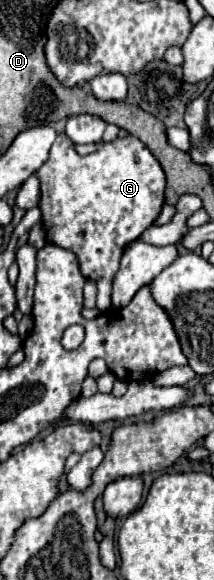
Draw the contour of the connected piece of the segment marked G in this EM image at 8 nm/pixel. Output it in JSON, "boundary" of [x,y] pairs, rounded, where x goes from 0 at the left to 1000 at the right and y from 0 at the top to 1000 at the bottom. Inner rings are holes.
{"boundary":[[[271,231],[234,259],[224,279],[187,293],[168,293],[168,303],[187,307],[187,328],[196,328],[178,359],[196,366],[196,393],[215,400],[215,417],[355,438],[383,476],[449,486],[458,493],[449,531],[467,538],[505,534],[523,510],[523,486],[551,469],[561,445],[589,424],[645,414],[757,362],[776,300],[748,279],[636,234],[542,238],[533,245],[495,245],[477,259],[430,262],[411,269],[374,269],[346,259],[346,245],[308,231]]]}

